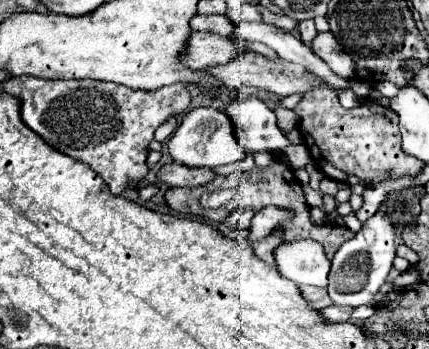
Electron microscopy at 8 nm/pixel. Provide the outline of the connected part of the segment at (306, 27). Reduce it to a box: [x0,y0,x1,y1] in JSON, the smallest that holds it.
[298,20,318,44]

